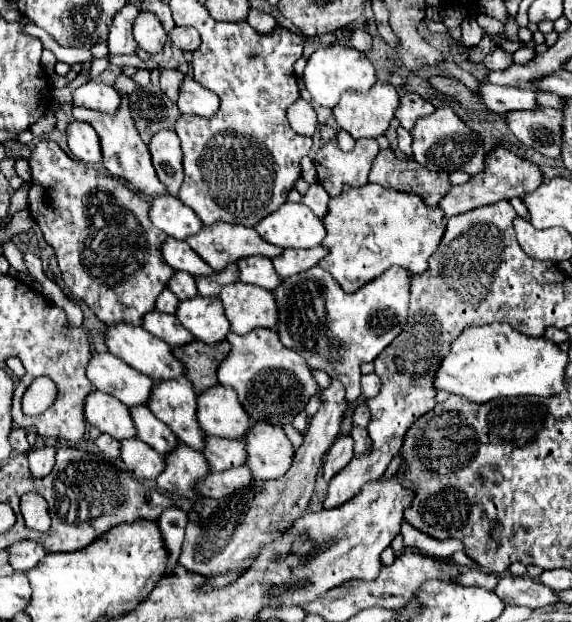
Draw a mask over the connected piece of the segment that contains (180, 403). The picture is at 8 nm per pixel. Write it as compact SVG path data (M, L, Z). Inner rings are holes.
M175 377L171 381L159 381L151 389L147 407L161 419L173 433L191 449L203 449L203 431L197 425L197 393L187 377Z

